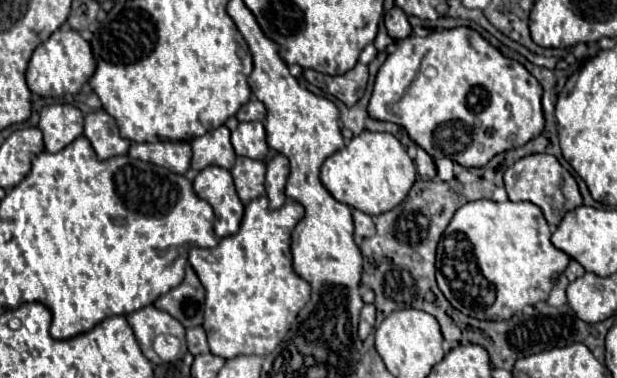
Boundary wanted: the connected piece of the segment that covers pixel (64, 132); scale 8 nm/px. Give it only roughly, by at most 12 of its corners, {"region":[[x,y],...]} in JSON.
{"region":[[49,105],[39,129],[57,153],[83,133],[73,105]]}

